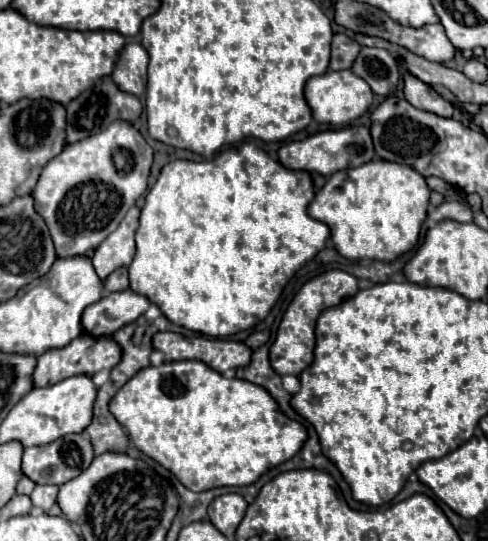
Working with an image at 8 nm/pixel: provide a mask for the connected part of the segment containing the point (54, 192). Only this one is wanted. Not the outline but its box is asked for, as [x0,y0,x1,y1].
[32,121,152,257]

